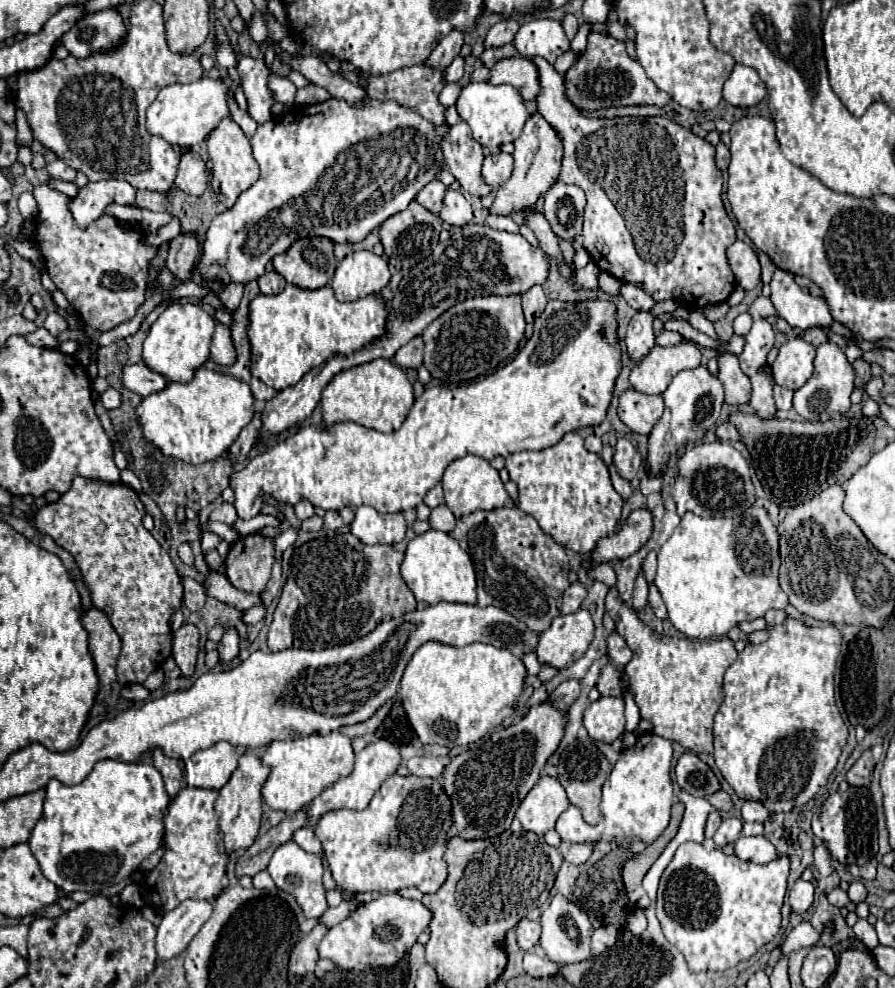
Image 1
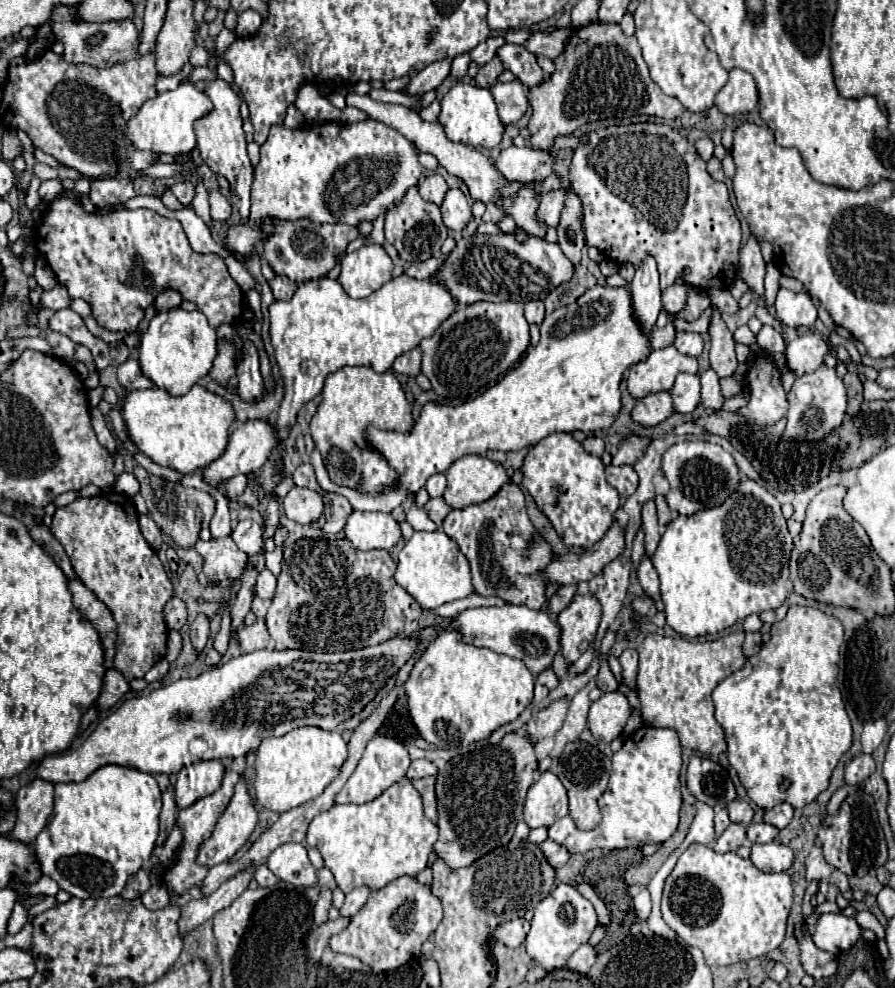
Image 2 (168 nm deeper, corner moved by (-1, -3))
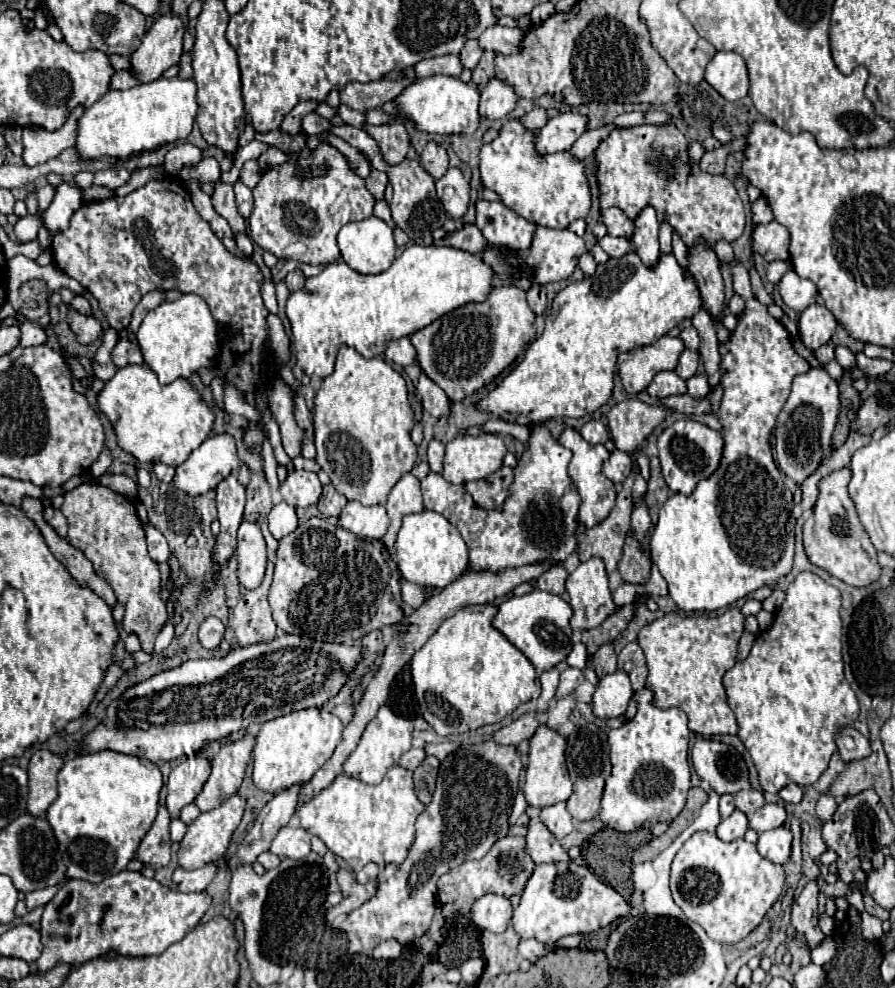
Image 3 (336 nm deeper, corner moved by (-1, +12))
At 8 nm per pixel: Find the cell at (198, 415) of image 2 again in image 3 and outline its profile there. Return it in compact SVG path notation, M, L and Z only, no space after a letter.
M128 365L116 371L98 395L98 407L110 419L118 445L142 463L162 461L178 467L212 433L214 409L202 399L190 379L160 385L146 365Z

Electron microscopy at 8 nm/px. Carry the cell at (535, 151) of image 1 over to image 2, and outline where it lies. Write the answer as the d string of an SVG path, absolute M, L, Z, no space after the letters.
M592 22L574 30L564 52L554 60L554 74L528 90L528 102L534 110L530 118L530 146L552 150L556 136L570 136L582 124L648 114L658 118L678 118L686 108L678 98L666 96L648 74L636 36L626 36L620 24Z

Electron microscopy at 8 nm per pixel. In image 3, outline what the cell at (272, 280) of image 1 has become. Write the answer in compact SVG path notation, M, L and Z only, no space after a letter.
M296 269L296 271L290 271L288 275L286 275L286 287L288 287L288 291L298 291L298 289L302 289L302 283L304 283L304 275Z

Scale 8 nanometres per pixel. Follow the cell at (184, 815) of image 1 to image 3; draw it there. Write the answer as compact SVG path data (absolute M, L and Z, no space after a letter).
M246 733L246 737L236 743L222 745L220 753L212 761L212 773L208 781L194 799L194 805L202 813L216 809L238 791L246 773L252 747L254 747L254 735L250 733Z

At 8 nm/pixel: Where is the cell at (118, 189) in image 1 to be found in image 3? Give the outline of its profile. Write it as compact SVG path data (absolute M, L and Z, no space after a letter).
M106 169L106 171L98 171L94 175L94 185L102 185L102 187L108 187L108 189L118 189L128 179L130 179L130 171L126 171L126 169Z

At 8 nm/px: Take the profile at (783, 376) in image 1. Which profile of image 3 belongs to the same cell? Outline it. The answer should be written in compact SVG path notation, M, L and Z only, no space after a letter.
M810 305L798 321L800 339L810 351L816 351L820 345L828 343L834 335L834 329L836 319L824 305Z

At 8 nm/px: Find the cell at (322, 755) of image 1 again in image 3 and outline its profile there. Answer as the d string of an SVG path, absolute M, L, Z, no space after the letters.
M302 709L278 719L266 721L256 733L254 755L254 785L266 793L280 793L292 785L308 783L314 773L332 757L342 739L342 721L326 709Z

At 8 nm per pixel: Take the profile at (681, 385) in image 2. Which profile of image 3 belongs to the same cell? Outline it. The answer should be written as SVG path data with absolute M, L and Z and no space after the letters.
M686 349L686 351L680 355L678 367L676 367L674 371L678 373L678 377L682 377L684 381L688 381L690 377L696 375L696 369L698 369L698 351Z

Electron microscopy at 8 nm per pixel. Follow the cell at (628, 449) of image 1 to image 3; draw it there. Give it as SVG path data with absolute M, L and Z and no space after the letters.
M612 451L610 457L604 461L604 475L612 481L612 483L622 483L632 471L632 455L624 453L624 451Z

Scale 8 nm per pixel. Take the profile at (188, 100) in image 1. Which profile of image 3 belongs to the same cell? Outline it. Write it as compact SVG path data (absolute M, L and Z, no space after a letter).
M160 77L126 91L108 91L80 117L76 153L84 161L94 161L102 155L124 159L142 149L152 151L182 141L192 131L196 111L196 83L192 79Z

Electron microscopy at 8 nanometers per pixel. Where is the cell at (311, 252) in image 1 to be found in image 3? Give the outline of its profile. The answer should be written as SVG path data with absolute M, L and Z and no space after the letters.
M322 143L320 147L314 149L312 153L314 165L328 165L328 173L324 177L316 179L296 179L294 177L294 161L282 163L274 169L268 169L260 183L254 187L254 207L250 215L250 239L262 247L264 251L270 251L278 259L296 259L302 263L334 263L340 259L340 249L336 243L336 235L342 229L342 225L350 221L364 221L366 217L372 215L374 207L374 197L368 193L364 179L358 177L346 163L346 157L338 149L332 149L328 143Z

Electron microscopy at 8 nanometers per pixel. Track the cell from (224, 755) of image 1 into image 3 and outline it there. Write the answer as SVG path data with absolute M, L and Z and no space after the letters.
M206 755L188 757L172 769L168 777L168 797L166 797L166 807L172 817L178 817L178 811L196 799L208 775L210 775L210 759Z

